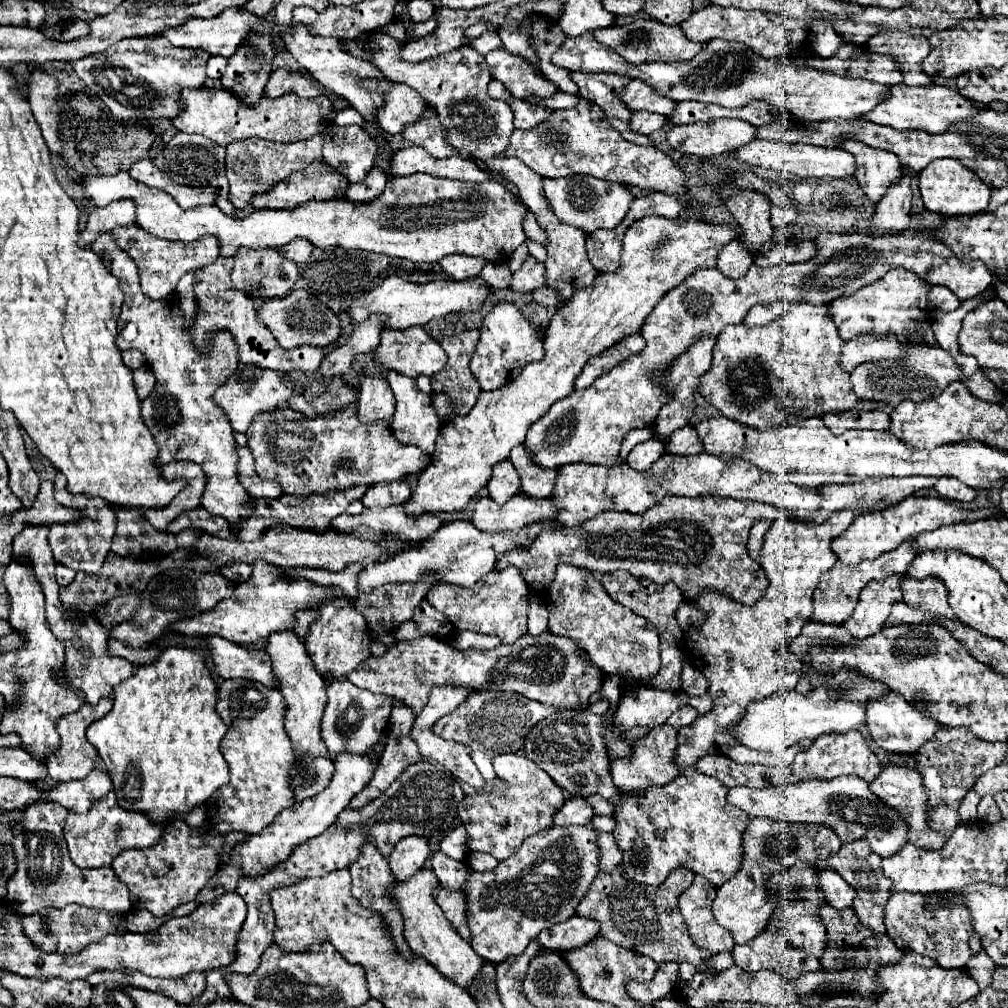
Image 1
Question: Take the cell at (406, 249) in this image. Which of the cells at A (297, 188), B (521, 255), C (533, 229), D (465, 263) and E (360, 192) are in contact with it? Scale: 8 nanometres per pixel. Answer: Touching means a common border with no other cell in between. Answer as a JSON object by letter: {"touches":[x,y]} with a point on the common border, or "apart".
{"A":{"touches":[298,205]},"B":{"touches":[513,251]},"C":{"touches":[523,225]},"D":{"touches":[465,254]},"E":{"touches":[369,201]}}

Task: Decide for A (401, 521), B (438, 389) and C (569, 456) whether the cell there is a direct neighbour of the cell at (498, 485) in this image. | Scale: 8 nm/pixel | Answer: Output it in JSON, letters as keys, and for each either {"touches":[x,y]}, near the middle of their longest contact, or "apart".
{"A":"apart","B":"apart","C":"apart"}

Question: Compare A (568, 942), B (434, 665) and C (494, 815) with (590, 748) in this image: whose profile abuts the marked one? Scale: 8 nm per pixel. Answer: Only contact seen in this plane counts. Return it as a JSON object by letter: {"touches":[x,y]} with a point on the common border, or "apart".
{"A":"apart","B":{"touches":[585,710]},"C":{"touches":[543,770]}}

